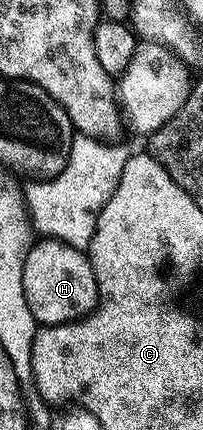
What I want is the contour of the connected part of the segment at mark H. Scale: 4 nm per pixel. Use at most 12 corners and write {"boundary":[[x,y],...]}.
{"boundary":[[40,239],[24,260],[26,307],[40,327],[96,308],[87,252]]}

